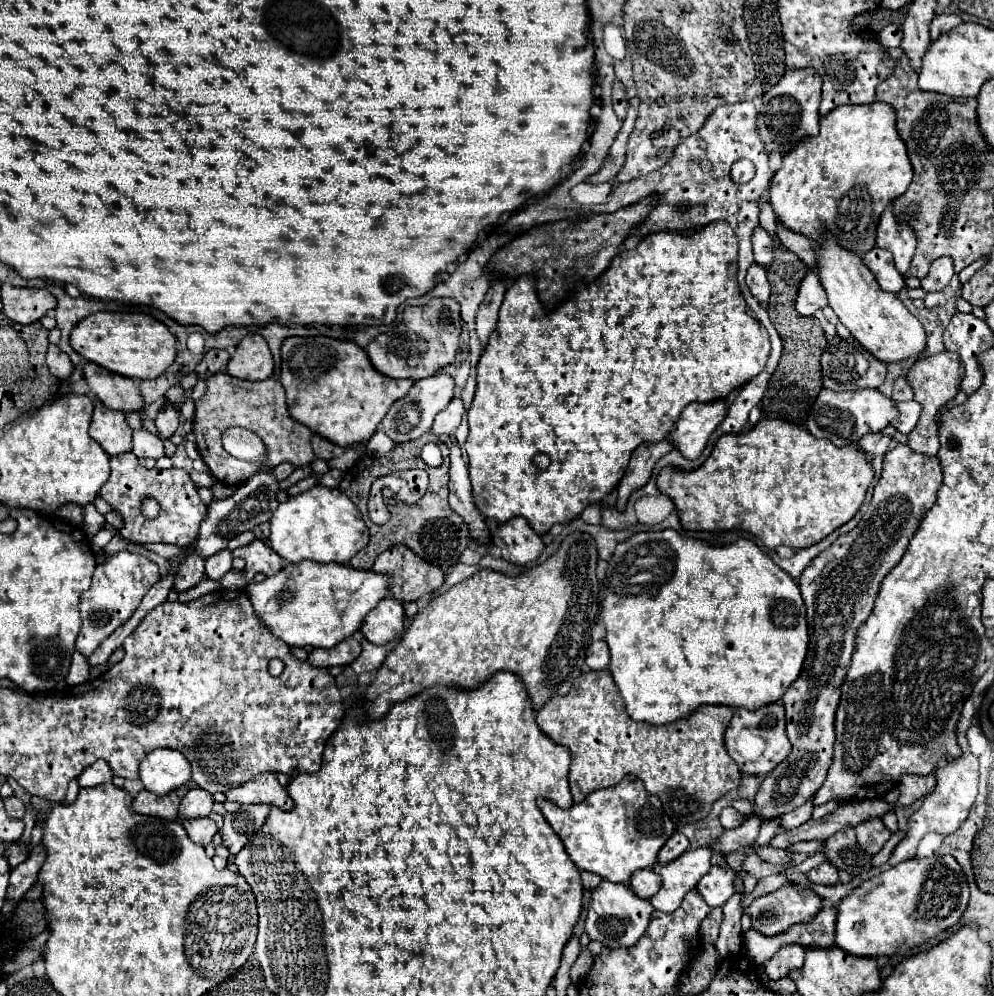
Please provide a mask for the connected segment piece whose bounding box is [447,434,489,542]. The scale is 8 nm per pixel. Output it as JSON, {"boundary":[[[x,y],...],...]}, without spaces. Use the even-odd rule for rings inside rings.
{"boundary":[[[453,434],[447,446],[449,446],[449,460],[451,460],[449,464],[449,506],[453,508],[453,512],[457,512],[467,522],[471,530],[471,538],[485,542],[489,538],[489,528],[473,500],[467,466],[461,458],[461,450]]]}

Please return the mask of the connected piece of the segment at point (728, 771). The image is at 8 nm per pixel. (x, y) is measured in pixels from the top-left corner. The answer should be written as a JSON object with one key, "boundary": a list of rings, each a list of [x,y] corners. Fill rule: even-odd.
{"boundary":[[[589,670],[581,674],[565,696],[553,696],[535,714],[541,730],[549,734],[551,740],[571,750],[569,786],[571,786],[571,794],[575,802],[581,802],[593,790],[615,786],[623,776],[631,774],[643,780],[645,788],[661,800],[667,816],[673,820],[675,826],[691,824],[691,822],[705,818],[711,812],[715,800],[719,800],[723,794],[739,786],[741,772],[737,764],[733,762],[733,758],[727,754],[725,744],[723,744],[723,734],[731,716],[733,716],[733,708],[729,706],[705,704],[705,706],[699,706],[687,718],[679,718],[669,724],[655,726],[649,722],[635,722],[625,712],[621,698],[617,696],[613,678],[609,676],[607,670],[599,670],[599,672]]]}

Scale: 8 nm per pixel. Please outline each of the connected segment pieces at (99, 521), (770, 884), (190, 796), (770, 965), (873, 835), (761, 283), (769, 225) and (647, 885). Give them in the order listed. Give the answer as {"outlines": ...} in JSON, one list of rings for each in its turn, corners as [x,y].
{"outlines":[[[[87,504],[87,506],[83,508],[83,522],[85,522],[87,534],[93,536],[93,534],[97,534],[97,532],[103,528],[105,518],[97,512],[97,508],[95,508],[93,504]]],[[[775,874],[775,876],[767,876],[767,878],[759,880],[757,886],[755,886],[755,890],[753,890],[749,896],[743,896],[743,898],[741,898],[741,906],[747,908],[747,906],[751,904],[753,898],[763,896],[763,894],[769,894],[769,892],[781,888],[781,886],[787,884],[787,882],[789,882],[789,876],[787,876],[787,874]]],[[[193,788],[185,794],[179,806],[179,820],[197,820],[207,818],[213,808],[213,798],[201,788]]],[[[789,944],[779,948],[779,952],[765,962],[765,972],[769,978],[779,980],[789,974],[793,968],[801,968],[805,958],[805,948],[801,944]]],[[[869,818],[857,824],[855,830],[857,830],[857,844],[871,856],[877,854],[883,848],[883,844],[893,836],[893,832],[885,828],[881,818]]],[[[751,264],[747,270],[747,286],[753,292],[753,296],[757,296],[757,300],[761,300],[761,304],[765,304],[769,300],[769,282],[767,282],[767,270],[759,264]]],[[[762,196],[759,199],[759,205],[760,205],[760,224],[762,228],[765,228],[767,230],[768,234],[771,236],[772,239],[778,240],[777,234],[775,232],[776,228],[776,216],[773,211],[773,208],[769,201],[765,200]]],[[[651,868],[647,870],[637,870],[631,880],[629,880],[629,888],[639,896],[639,898],[651,898],[661,886],[661,878],[651,872]]]]}

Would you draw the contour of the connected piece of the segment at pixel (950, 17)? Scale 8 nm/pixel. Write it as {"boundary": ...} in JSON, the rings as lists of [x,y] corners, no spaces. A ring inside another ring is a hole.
{"boundary":[[[939,14],[935,16],[933,24],[931,24],[931,38],[937,40],[937,36],[941,34],[947,34],[951,28],[959,26],[963,20],[957,16],[957,14]]]}

